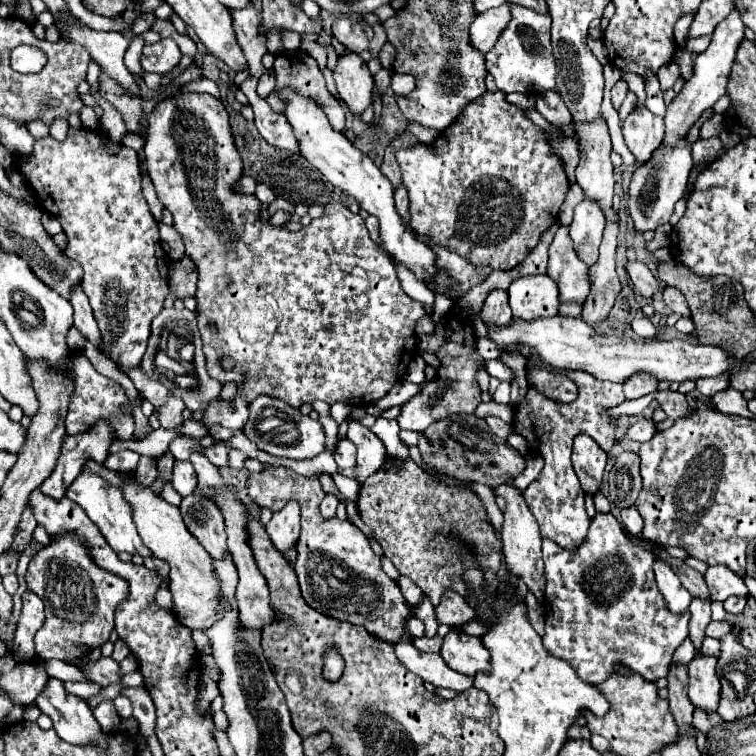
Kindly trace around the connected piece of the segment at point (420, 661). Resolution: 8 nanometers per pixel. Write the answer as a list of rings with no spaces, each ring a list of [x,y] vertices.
[[[397,643],[395,645],[395,655],[405,665],[405,669],[415,673],[423,681],[433,683],[435,687],[455,689],[457,693],[467,691],[469,687],[473,687],[473,679],[449,669],[441,655],[437,655],[437,653],[419,653],[413,647],[413,643]]]

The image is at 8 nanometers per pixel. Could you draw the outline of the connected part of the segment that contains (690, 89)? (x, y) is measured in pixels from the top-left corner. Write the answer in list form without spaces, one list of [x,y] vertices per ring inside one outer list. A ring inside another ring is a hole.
[[[733,9],[713,31],[713,41],[707,47],[707,51],[699,53],[695,59],[695,71],[693,77],[683,85],[683,89],[679,91],[679,95],[667,105],[667,115],[665,115],[665,137],[663,137],[663,145],[675,145],[677,137],[685,137],[689,133],[689,129],[693,127],[693,123],[701,117],[701,113],[705,109],[709,109],[719,97],[725,95],[725,85],[735,61],[735,53],[739,43],[743,41],[743,31],[745,25],[741,21],[741,15],[737,13],[737,9]]]

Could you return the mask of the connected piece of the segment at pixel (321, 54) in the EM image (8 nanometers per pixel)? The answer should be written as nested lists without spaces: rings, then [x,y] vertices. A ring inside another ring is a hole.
[[[303,39],[299,49],[301,49],[301,51],[305,51],[307,55],[311,55],[311,57],[319,63],[319,67],[321,67],[321,69],[325,69],[325,63],[327,63],[327,51],[325,51],[319,43],[309,41],[309,39]]]

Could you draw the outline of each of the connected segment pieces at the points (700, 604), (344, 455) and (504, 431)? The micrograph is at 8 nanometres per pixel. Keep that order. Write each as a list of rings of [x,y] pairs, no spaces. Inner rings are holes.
[[[693,599],[689,605],[691,611],[691,621],[689,621],[689,639],[695,645],[695,653],[699,653],[701,649],[701,641],[705,639],[705,629],[711,621],[711,609],[709,609],[709,601],[703,599]]]
[[[341,439],[333,453],[339,469],[353,469],[355,467],[355,447],[349,443],[349,439]]]
[[[487,415],[487,417],[485,417],[485,421],[487,421],[489,429],[491,429],[491,431],[493,431],[497,437],[507,439],[507,435],[509,435],[509,433],[513,433],[513,427],[511,427],[511,425],[507,425],[507,423],[503,423],[499,417]]]

